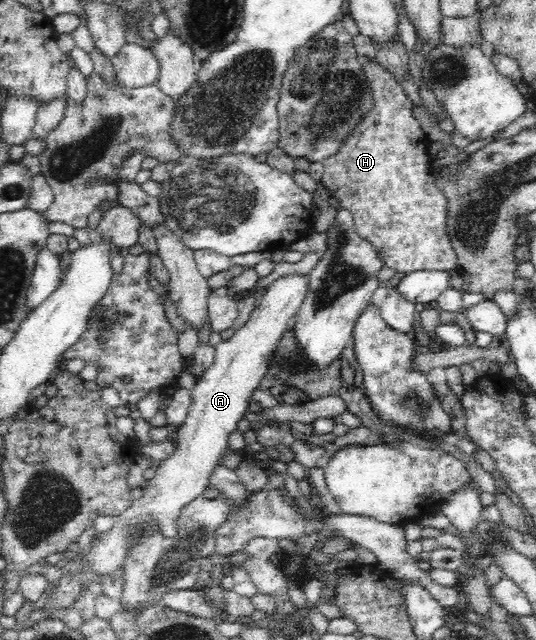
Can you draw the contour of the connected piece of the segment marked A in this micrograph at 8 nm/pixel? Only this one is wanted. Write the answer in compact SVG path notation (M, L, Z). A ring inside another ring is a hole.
M289 275L274 280L265 293L258 298L255 309L243 327L235 331L231 339L216 346L213 365L205 371L201 381L191 390L191 408L187 418L178 426L178 442L174 454L161 462L156 475L144 487L143 495L134 500L118 516L112 516L114 524L108 531L97 533L89 549L91 569L83 565L83 571L61 579L57 589L49 595L45 609L73 608L73 601L82 595L91 575L117 572L126 564L126 555L137 544L139 535L145 531L161 532L165 538L178 535L177 521L186 505L202 495L210 485L210 478L223 457L231 450L229 435L237 431L237 423L244 419L253 393L260 389L260 383L267 372L279 341L287 333L305 299L309 285L309 276Z

